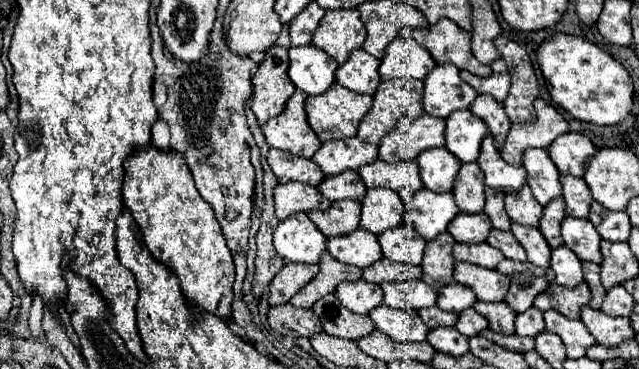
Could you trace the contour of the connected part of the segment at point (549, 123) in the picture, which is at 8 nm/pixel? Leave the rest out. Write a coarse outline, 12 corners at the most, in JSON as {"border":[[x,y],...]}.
{"border":[[536,98],[536,122],[512,124],[500,154],[520,166],[526,148],[548,148],[570,132],[564,116]]}

